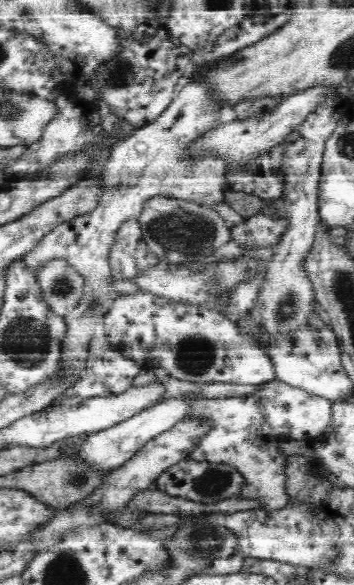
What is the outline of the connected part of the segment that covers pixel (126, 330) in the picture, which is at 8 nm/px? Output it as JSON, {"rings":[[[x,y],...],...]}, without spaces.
{"rings":[[[144,291],[125,295],[112,312],[104,318],[107,339],[112,346],[128,358],[144,366],[155,366],[161,373],[188,382],[235,382],[236,384],[260,384],[276,380],[277,374],[269,351],[256,337],[238,333],[236,322],[222,313],[208,311],[202,307],[178,303]]]}

